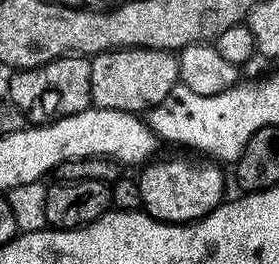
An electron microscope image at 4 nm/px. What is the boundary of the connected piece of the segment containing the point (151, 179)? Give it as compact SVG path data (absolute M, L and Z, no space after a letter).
M185 158L157 161L150 161L140 171L142 174L139 174L139 181L144 213L160 222L197 222L206 218L216 206L220 206L226 197L225 178L221 175L220 165L200 166L199 163L188 162Z

